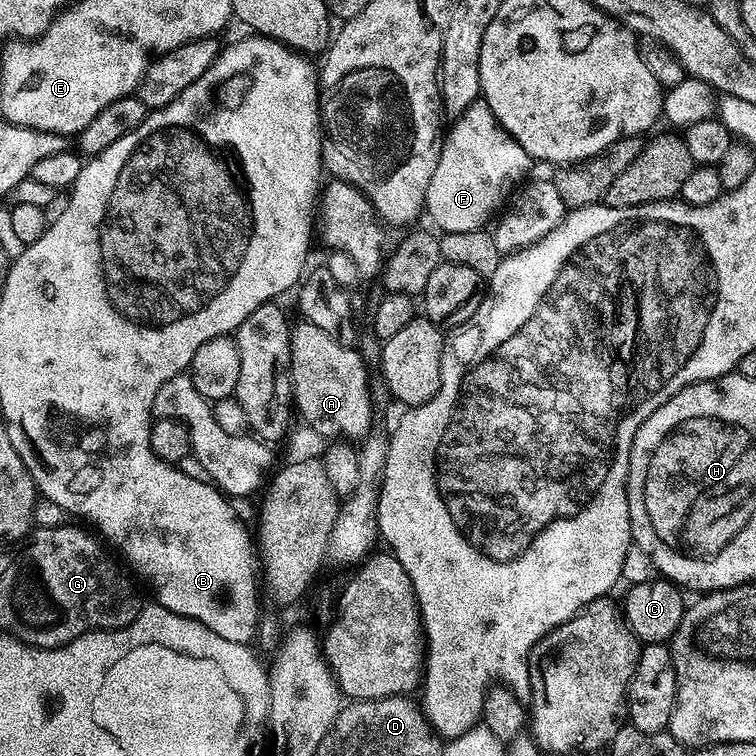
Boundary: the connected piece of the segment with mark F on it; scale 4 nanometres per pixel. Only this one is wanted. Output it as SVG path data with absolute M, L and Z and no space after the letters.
M482 98L475 100L451 123L452 129L447 129L441 143L441 161L438 162L434 178L430 179L429 192L425 196L426 213L440 227L441 233L484 228L487 220L491 221L501 211L500 203L505 199L504 204L517 191L518 186L525 183L524 175L528 167L534 164L526 150L522 150L522 146L518 146L516 139L498 122L498 118L494 118L490 106Z

